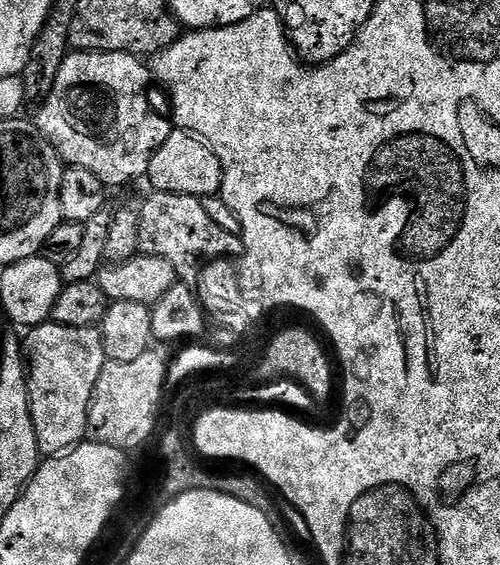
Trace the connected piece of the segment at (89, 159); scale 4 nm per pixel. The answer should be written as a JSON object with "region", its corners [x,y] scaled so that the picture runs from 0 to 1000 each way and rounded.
{"region":[[[144,92],[138,94],[134,106],[124,113],[124,120],[116,120],[116,142],[108,142],[108,156],[100,156],[96,168],[78,182],[80,196],[68,207],[68,221],[80,232],[80,239],[90,244],[96,253],[112,264],[120,274],[122,287],[136,294],[154,294],[156,297],[172,297],[172,304],[188,304],[188,312],[196,312],[196,319],[208,322],[210,331],[248,329],[254,322],[264,322],[270,315],[286,317],[296,306],[296,292],[308,276],[308,269],[316,262],[324,262],[324,255],[332,255],[332,241],[340,241],[348,223],[334,207],[328,209],[316,196],[304,195],[304,181],[296,175],[296,138],[300,145],[300,124],[294,115],[288,117],[278,101],[268,96],[246,96],[244,92]]]}

